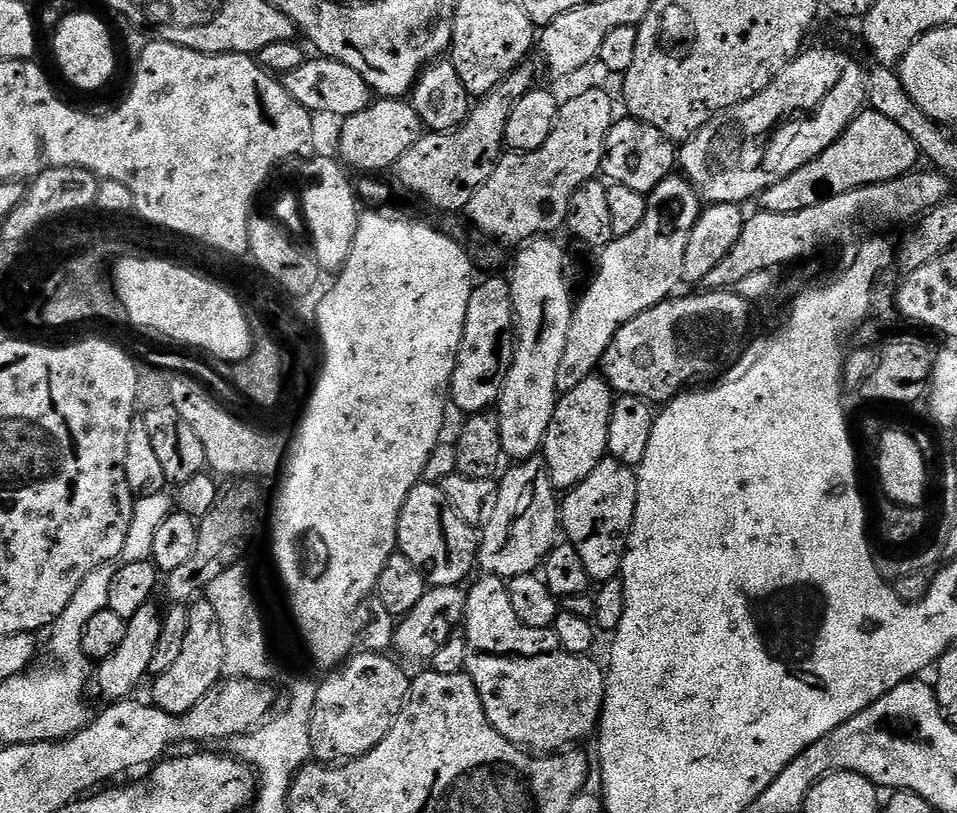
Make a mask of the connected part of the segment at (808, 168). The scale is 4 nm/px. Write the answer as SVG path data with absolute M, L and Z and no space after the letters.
M862 110L846 126L844 133L834 142L834 146L826 146L814 162L806 162L806 166L794 170L794 174L786 174L774 186L763 189L759 194L759 207L765 212L781 212L788 214L798 210L806 210L828 196L846 194L855 188L865 188L867 184L883 184L898 176L907 176L921 163L920 148L898 126L886 118L886 114Z

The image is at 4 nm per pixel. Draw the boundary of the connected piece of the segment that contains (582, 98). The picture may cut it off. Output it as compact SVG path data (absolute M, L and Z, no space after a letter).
M588 88L577 96L566 99L560 105L560 113L556 119L554 130L542 146L533 152L509 151L500 157L494 166L490 178L478 186L478 190L468 199L466 215L468 220L481 232L481 237L491 238L505 245L523 245L525 242L543 237L551 228L565 227L570 198L574 198L574 190L582 186L587 180L595 180L601 175L604 167L604 147L606 134L612 128L612 100L600 88Z

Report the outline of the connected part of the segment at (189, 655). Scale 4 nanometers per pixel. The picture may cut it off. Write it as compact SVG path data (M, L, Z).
M206 600L196 603L188 610L190 630L186 634L186 642L182 642L181 656L174 662L174 666L170 666L170 670L166 670L151 681L153 683L151 703L175 716L198 706L198 702L202 702L206 693L220 683L224 676L226 638L222 638L222 622L214 606L210 606Z

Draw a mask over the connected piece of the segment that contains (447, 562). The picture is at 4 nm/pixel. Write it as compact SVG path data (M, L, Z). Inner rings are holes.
M421 482L410 490L398 518L396 547L418 570L429 585L446 588L459 585L478 564L478 532L467 524L440 489L439 483Z

